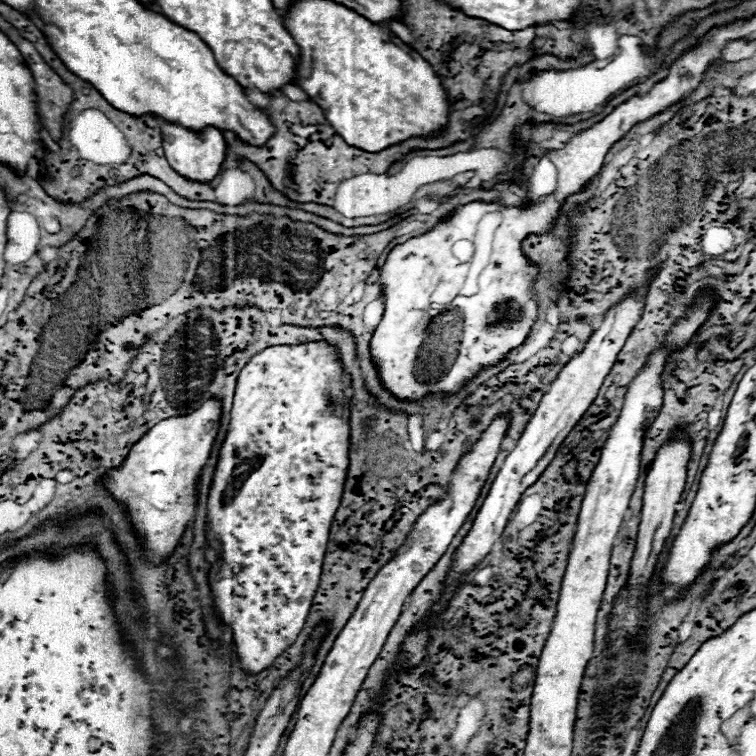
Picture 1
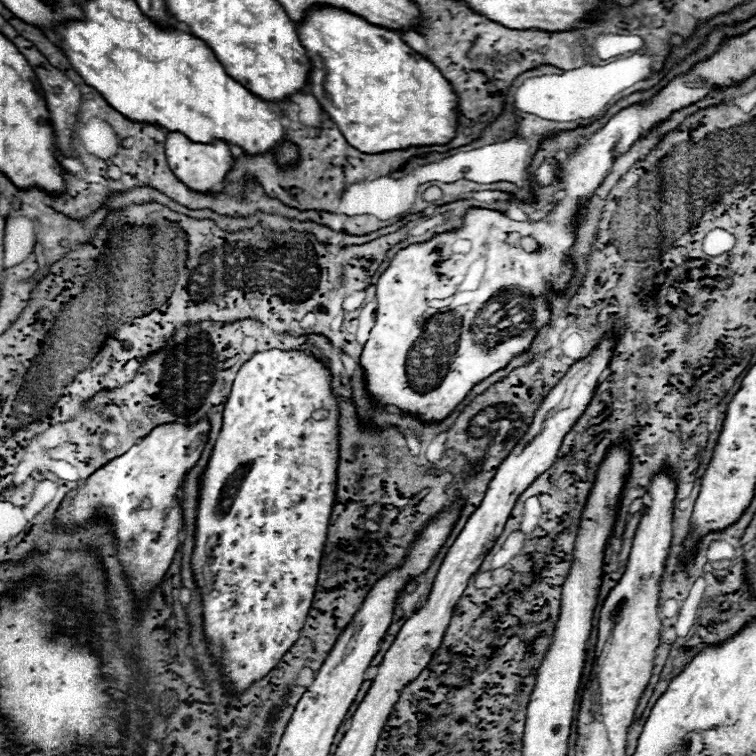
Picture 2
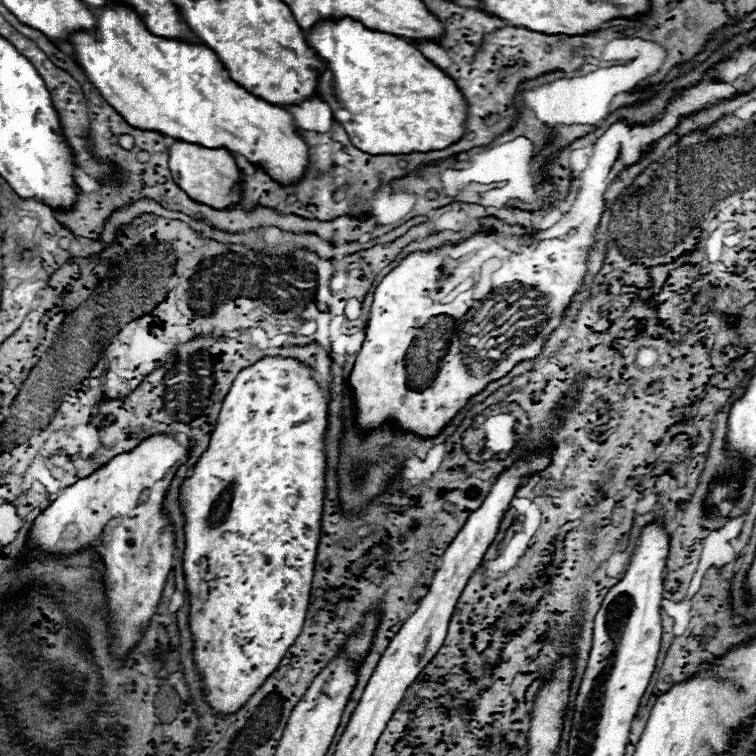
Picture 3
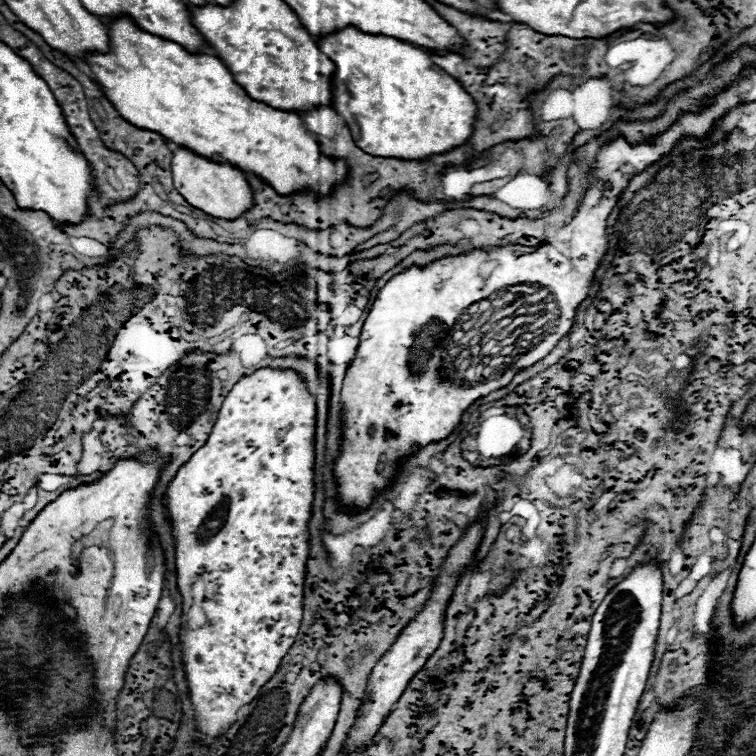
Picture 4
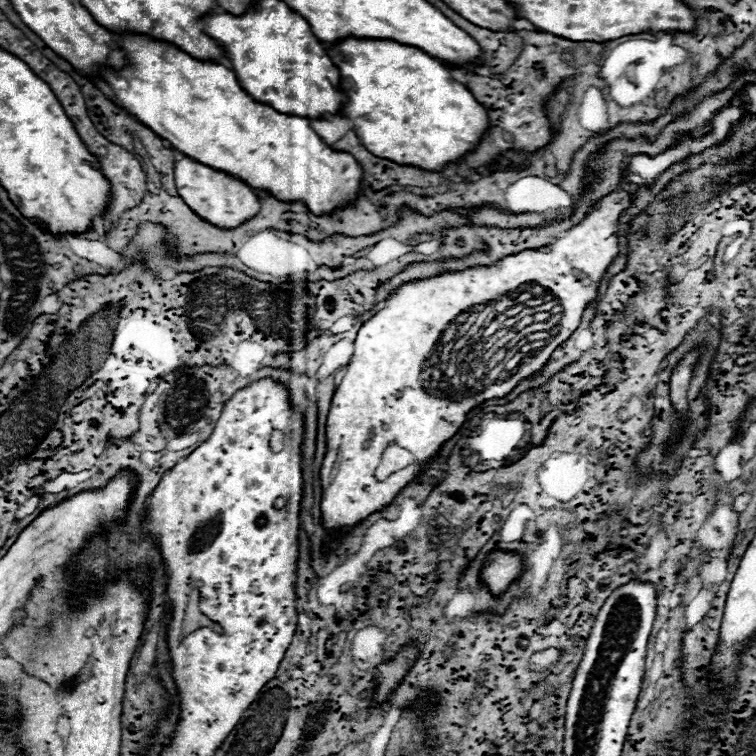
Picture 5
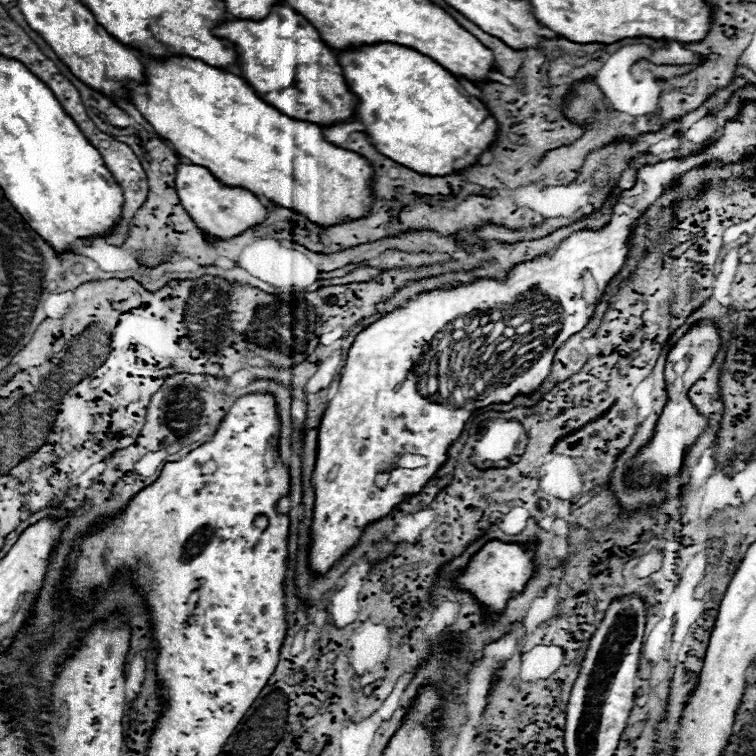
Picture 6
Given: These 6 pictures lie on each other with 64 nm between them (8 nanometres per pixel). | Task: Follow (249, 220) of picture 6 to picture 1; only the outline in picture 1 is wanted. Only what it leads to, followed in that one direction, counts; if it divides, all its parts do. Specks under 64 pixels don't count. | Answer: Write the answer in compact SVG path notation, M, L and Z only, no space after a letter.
M164 122L164 154L168 158L168 164L180 174L184 176L186 180L194 180L194 182L210 182L222 162L226 160L226 154L228 154L228 144L222 136L222 132L218 132L216 128L208 128L204 132L204 140L198 138L196 134L192 134L190 130L182 128L182 126L176 126L176 124L168 124Z

